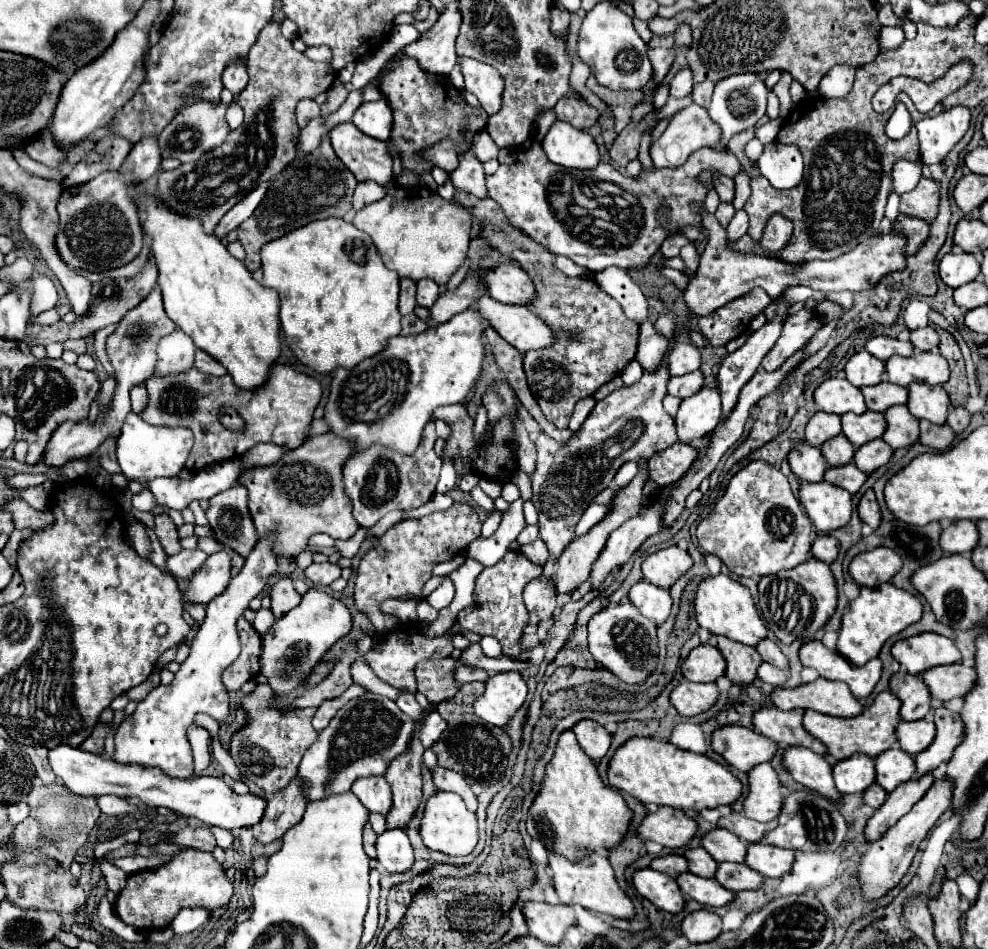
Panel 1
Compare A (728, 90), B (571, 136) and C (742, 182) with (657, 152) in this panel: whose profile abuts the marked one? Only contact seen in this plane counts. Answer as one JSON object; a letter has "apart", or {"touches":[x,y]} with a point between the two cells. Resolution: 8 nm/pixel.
{"A":{"touches":[717,126]},"B":"apart","C":"apart"}

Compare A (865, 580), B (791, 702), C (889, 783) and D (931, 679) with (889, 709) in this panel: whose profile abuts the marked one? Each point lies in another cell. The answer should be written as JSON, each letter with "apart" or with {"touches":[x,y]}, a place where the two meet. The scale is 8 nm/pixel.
{"A":"apart","B":{"touches":[834,716]},"C":{"touches":[884,750]},"D":"apart"}

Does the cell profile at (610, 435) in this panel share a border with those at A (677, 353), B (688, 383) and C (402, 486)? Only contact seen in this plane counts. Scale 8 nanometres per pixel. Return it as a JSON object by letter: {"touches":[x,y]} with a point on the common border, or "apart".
{"A":{"touches":[667,365]},"B":{"touches":[666,384]},"C":"apart"}

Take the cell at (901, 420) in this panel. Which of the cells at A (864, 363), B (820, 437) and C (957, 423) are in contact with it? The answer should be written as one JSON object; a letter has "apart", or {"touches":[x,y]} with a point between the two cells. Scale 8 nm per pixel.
{"A":"apart","B":"apart","C":"apart"}

